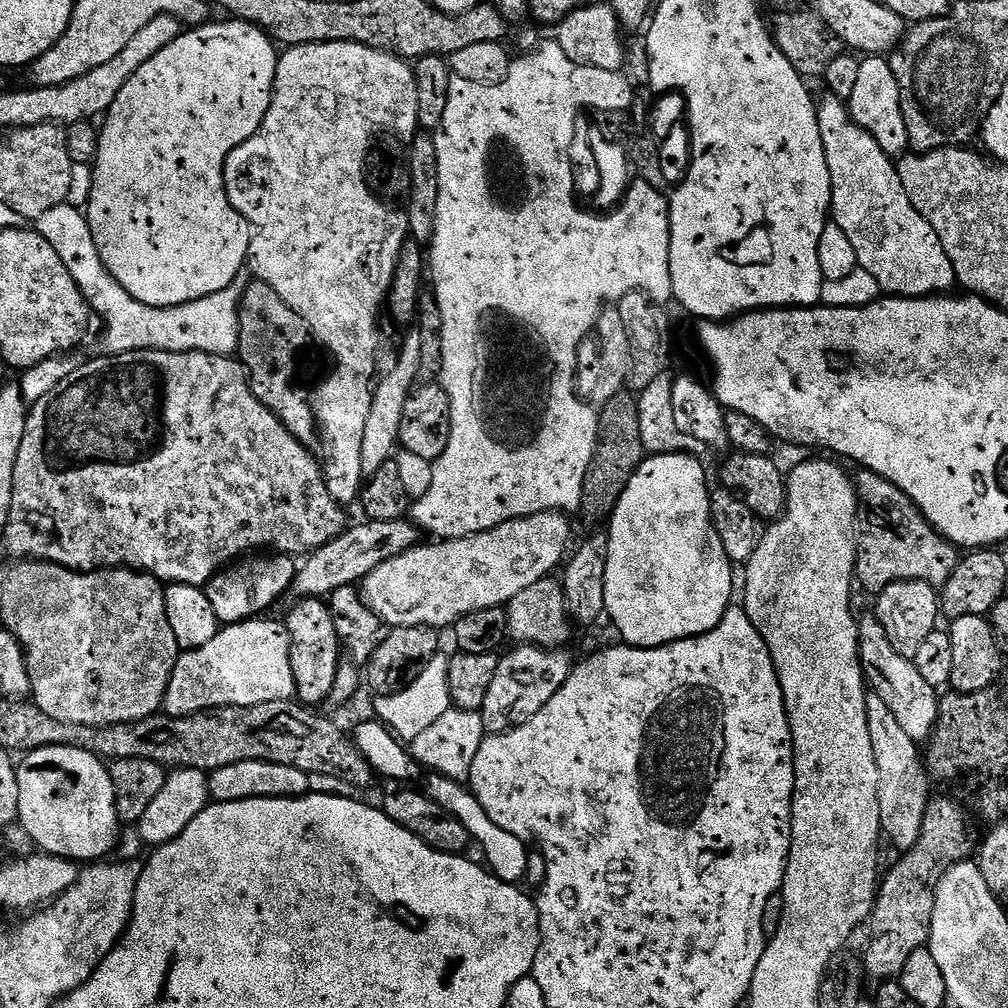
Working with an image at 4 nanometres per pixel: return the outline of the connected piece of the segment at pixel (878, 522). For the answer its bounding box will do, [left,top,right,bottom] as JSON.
[855,471,962,594]

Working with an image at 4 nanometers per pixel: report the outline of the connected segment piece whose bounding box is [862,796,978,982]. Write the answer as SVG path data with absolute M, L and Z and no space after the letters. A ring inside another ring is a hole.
M948 796L929 799L918 842L901 855L904 857L889 872L887 869L883 873L878 884L876 905L870 917L872 937L868 940L868 953L862 956L865 973L871 979L872 976L876 982L897 979L910 954L927 945L936 887L953 866L971 861L977 848L978 835L972 829L967 810Z

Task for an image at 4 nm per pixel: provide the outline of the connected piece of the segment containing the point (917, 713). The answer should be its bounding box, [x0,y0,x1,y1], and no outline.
[858,614,940,742]

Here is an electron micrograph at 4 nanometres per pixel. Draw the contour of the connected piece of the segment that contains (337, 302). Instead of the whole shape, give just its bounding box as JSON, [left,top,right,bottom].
[224,42,422,506]

